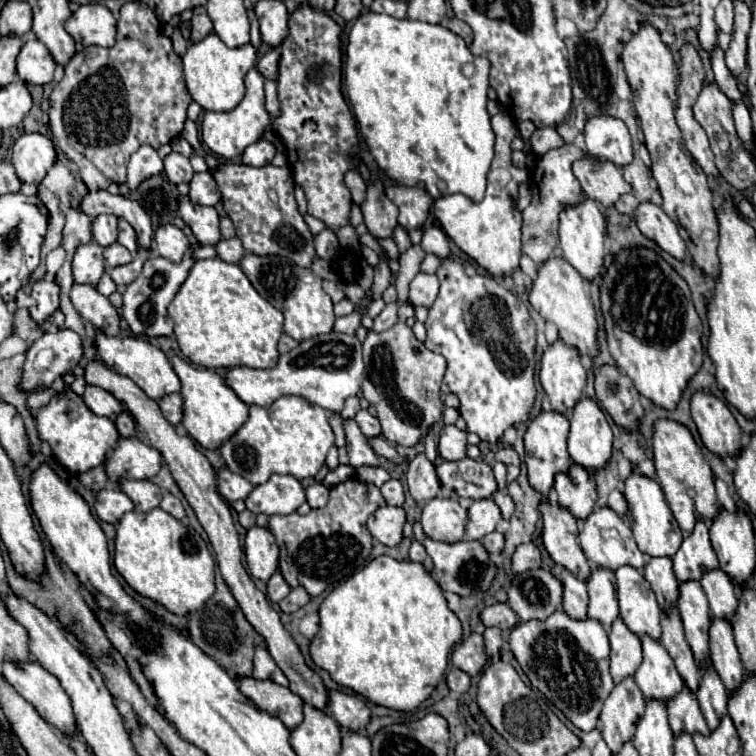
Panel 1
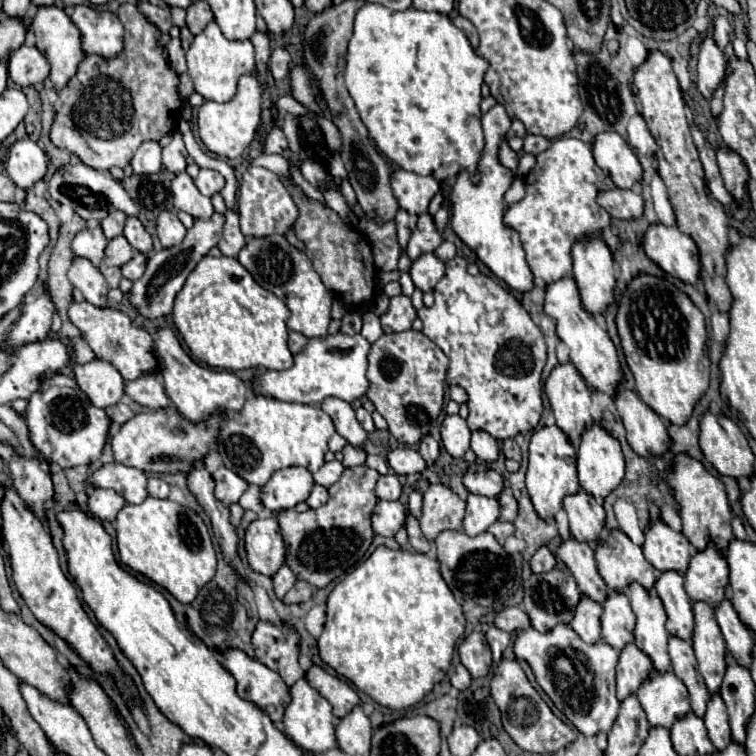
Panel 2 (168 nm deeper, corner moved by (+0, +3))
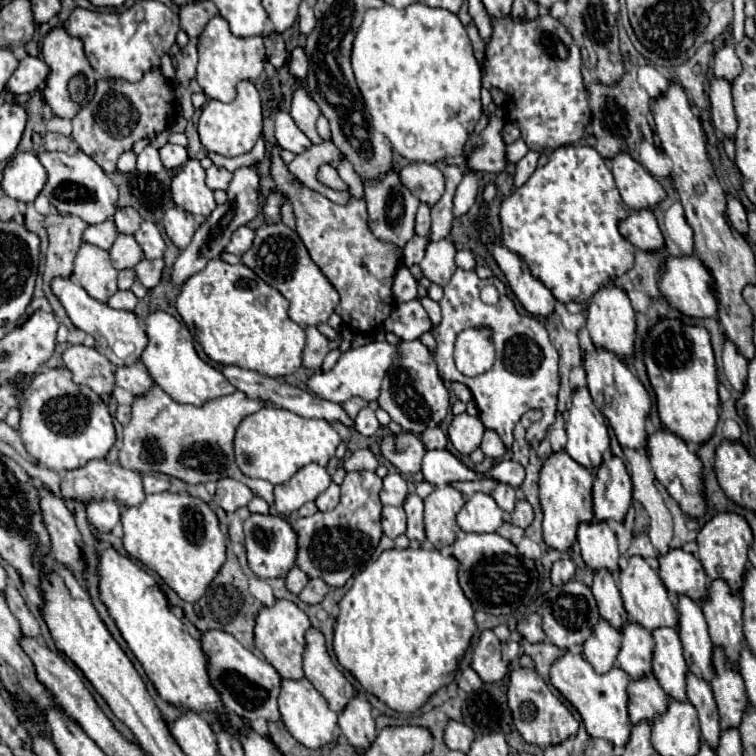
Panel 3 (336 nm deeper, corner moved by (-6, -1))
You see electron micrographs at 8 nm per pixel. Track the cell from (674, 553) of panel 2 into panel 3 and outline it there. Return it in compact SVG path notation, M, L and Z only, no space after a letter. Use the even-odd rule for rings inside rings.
M672 548L664 556L658 556L658 562L658 574L672 594L688 594L694 600L704 600L704 590L708 588L706 572L694 554Z

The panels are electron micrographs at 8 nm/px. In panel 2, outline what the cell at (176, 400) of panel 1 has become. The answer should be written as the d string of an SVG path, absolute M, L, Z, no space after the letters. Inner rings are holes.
M144 374L132 382L124 382L124 394L142 408L164 408L170 404L164 386L156 374Z

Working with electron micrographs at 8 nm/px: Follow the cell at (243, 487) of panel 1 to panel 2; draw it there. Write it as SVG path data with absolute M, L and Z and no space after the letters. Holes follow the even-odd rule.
M220 466L214 474L212 474L214 482L216 482L216 498L224 504L230 506L234 502L238 502L238 498L244 494L244 490L248 488L248 482L244 478L240 478L236 472L228 470L226 466Z

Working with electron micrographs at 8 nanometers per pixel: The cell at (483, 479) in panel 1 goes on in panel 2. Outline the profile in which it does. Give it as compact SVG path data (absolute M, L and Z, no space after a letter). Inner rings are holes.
M484 470L484 472L474 472L474 474L468 472L462 476L462 484L468 488L468 492L490 496L490 498L498 498L504 488L502 476L496 474L494 470Z

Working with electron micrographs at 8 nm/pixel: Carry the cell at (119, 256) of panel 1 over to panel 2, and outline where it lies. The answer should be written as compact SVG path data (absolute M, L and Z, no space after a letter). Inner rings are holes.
M116 236L106 246L104 262L106 266L124 266L132 256L134 256L134 250L128 244L128 240L124 236Z

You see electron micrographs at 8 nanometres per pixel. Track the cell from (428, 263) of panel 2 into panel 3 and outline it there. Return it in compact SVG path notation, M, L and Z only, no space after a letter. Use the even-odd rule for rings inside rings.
M444 238L438 242L430 242L426 248L426 256L420 262L422 276L428 278L432 284L438 284L444 288L456 270L454 254L456 254L456 248L450 240Z

